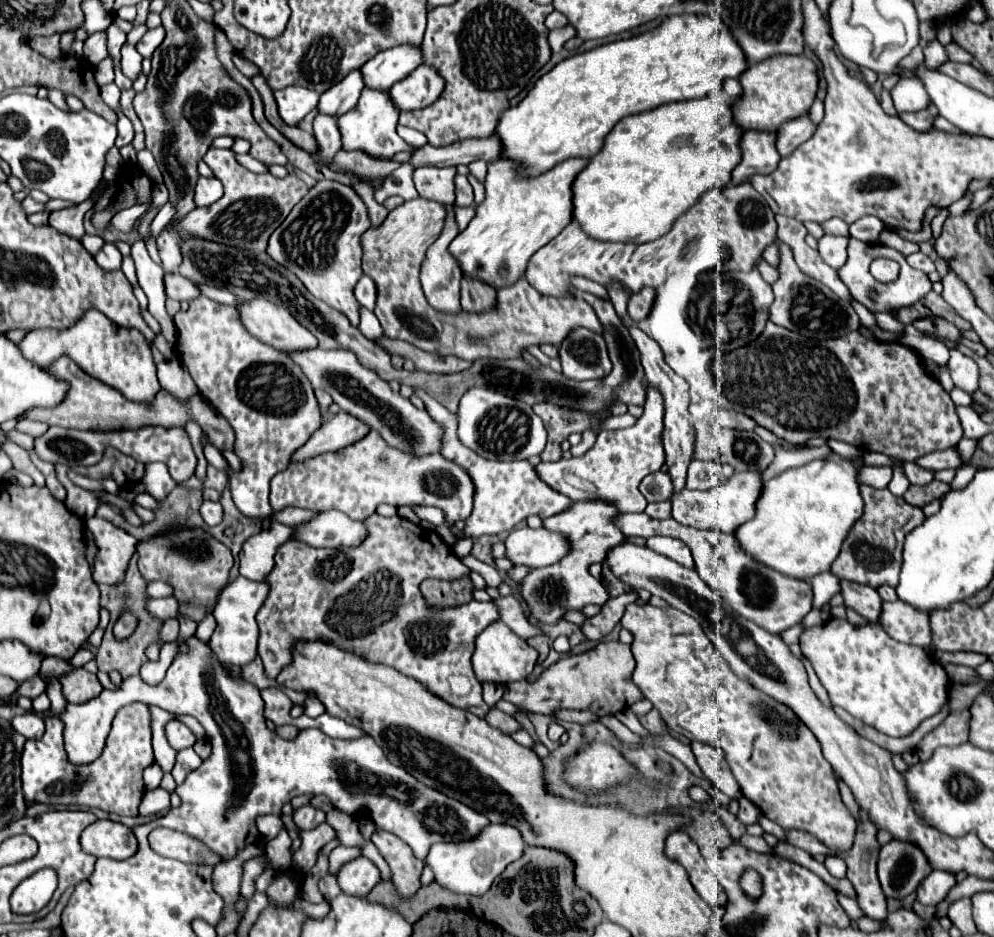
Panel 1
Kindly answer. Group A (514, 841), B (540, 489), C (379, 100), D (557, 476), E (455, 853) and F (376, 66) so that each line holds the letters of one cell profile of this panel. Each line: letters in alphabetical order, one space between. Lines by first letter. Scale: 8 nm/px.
A E
B
C
D
F

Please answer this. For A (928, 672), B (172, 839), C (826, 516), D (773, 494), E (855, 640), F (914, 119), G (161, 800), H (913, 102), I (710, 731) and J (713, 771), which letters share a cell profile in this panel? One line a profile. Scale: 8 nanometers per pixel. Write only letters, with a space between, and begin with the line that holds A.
A E
B
C D
F
G
H
I
J

